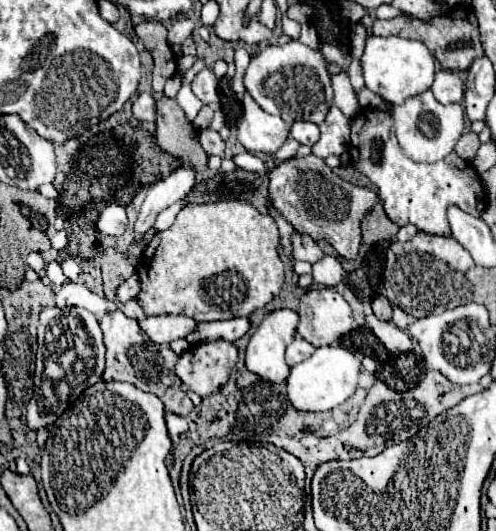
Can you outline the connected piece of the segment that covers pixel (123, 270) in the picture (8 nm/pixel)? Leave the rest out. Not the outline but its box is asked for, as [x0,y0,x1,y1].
[102,249,134,301]

